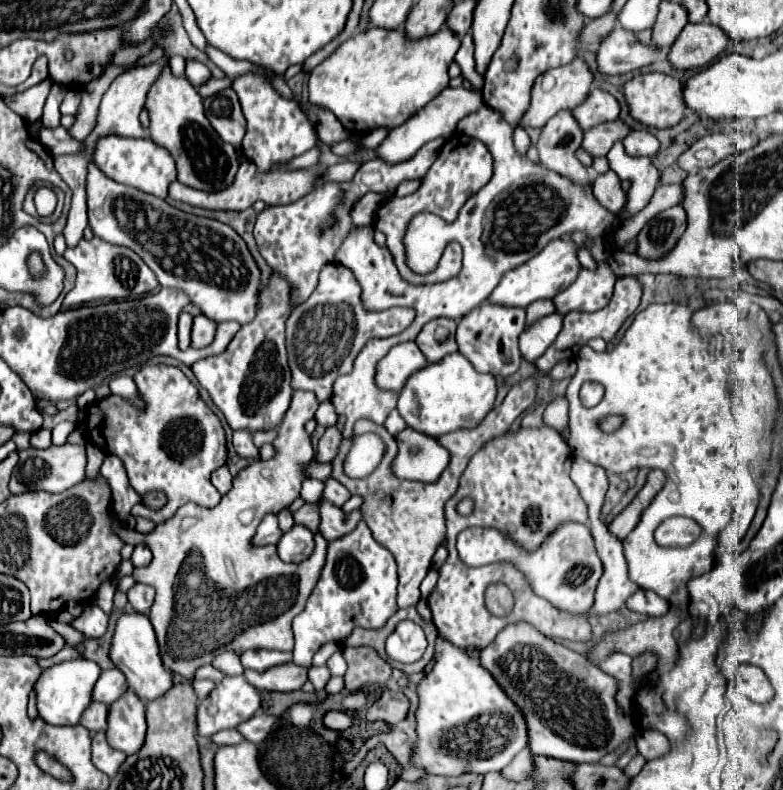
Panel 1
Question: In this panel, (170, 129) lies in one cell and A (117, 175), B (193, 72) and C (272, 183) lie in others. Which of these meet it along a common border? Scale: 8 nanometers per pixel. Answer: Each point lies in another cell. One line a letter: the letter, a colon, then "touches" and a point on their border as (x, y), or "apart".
A: touches (168, 152)
B: touches (190, 81)
C: touches (210, 191)

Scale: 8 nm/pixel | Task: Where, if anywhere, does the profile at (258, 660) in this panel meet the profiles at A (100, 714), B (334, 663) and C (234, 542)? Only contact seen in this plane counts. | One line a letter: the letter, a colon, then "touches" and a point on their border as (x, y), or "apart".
A: apart
B: apart
C: touches (256, 648)

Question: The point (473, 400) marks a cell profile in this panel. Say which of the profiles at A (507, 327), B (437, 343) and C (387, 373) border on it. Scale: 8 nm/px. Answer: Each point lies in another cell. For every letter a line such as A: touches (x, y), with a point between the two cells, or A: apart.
A: touches (474, 366)
B: touches (442, 357)
C: touches (410, 375)

